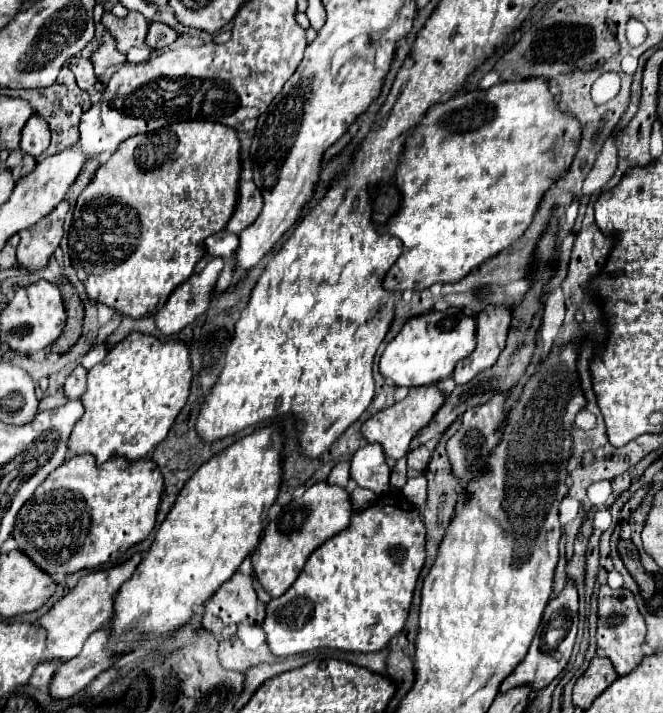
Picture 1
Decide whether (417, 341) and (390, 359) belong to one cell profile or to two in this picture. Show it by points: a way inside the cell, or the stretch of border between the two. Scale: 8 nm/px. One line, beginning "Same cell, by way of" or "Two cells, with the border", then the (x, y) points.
Same cell, by way of (390, 354)

